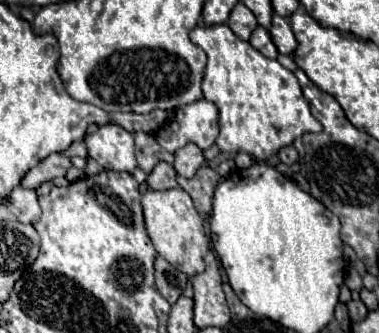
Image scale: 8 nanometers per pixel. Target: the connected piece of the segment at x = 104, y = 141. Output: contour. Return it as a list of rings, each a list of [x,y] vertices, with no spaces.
[[[105,124],[85,138],[87,152],[107,170],[133,172],[137,168],[133,136],[117,124]]]

